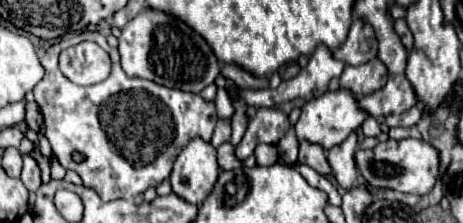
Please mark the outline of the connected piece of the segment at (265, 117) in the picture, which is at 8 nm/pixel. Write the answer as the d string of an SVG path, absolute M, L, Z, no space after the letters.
M257 108L255 116L251 118L247 132L239 146L235 146L235 154L239 160L247 160L257 144L277 144L285 132L289 130L289 118L281 110L273 108Z

